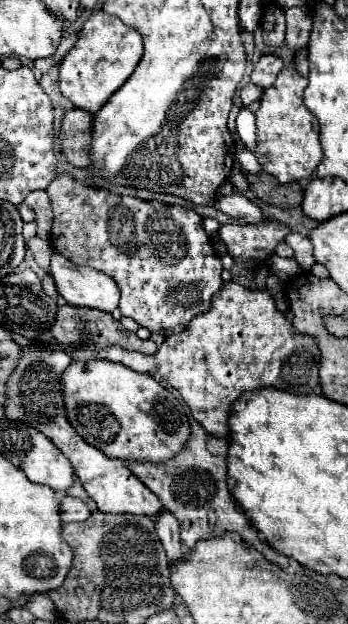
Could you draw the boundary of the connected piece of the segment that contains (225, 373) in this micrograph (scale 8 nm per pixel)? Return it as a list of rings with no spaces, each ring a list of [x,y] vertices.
[[[228,281],[222,285],[222,289],[212,297],[210,309],[190,321],[190,325],[178,333],[170,335],[164,339],[160,349],[154,355],[144,355],[144,353],[134,353],[126,351],[122,347],[104,347],[102,351],[86,347],[86,349],[70,349],[62,347],[66,353],[70,353],[72,359],[80,361],[90,361],[90,359],[106,359],[106,361],[116,361],[126,367],[132,367],[138,373],[150,373],[154,379],[164,381],[166,385],[174,387],[184,401],[188,403],[192,417],[206,429],[206,433],[214,437],[228,437],[228,413],[232,403],[238,399],[242,391],[256,391],[262,387],[272,385],[274,389],[282,389],[288,393],[312,393],[318,387],[318,365],[320,365],[320,347],[316,345],[314,337],[298,333],[276,309],[276,303],[268,291],[250,291],[242,287],[240,283]]]

